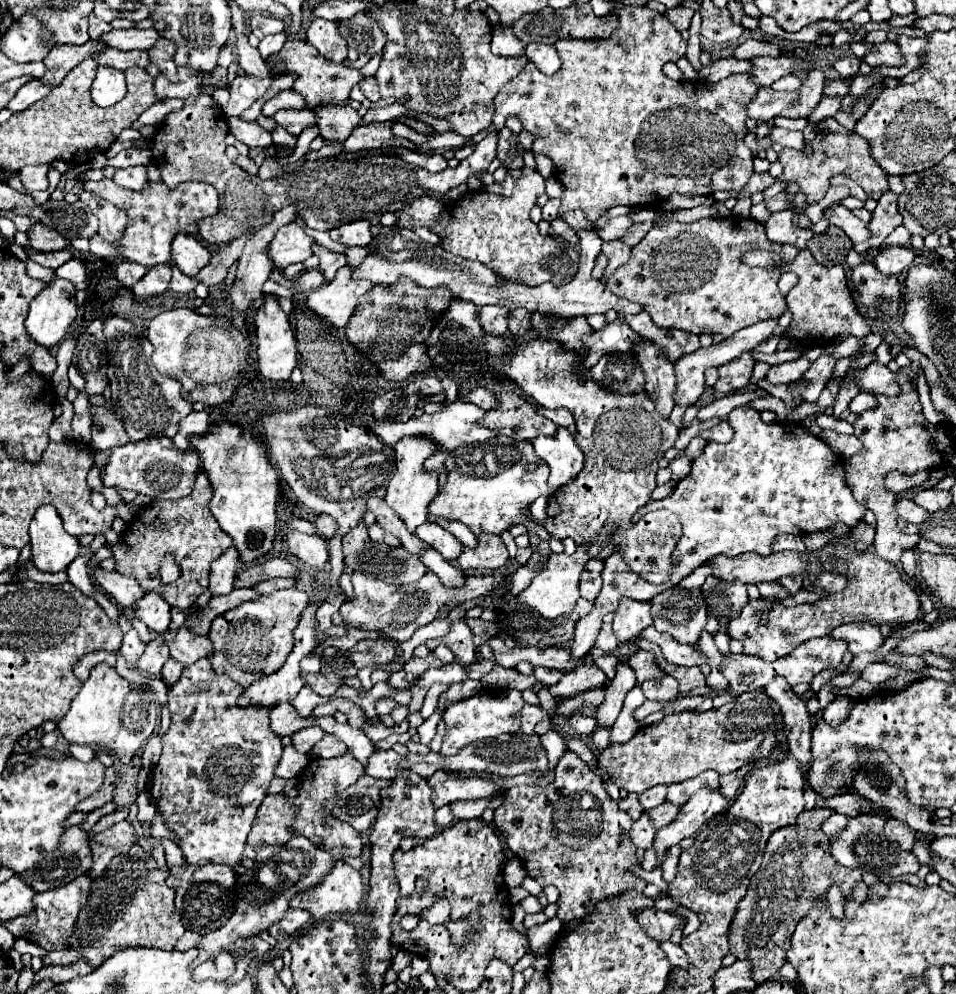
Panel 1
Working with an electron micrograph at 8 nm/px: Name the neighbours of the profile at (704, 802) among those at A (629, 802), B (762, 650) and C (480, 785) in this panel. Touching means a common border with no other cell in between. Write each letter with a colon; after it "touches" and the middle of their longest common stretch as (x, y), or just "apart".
A: apart
B: apart
C: apart

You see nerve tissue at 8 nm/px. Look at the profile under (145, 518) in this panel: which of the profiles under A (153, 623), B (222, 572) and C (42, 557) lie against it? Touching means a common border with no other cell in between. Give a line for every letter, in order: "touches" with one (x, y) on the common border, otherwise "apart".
A: touches (162, 597)
B: touches (212, 563)
C: apart

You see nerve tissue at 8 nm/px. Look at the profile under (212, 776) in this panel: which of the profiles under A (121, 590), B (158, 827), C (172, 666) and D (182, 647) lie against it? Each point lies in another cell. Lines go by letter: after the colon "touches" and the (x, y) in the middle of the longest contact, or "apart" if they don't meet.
A: apart
B: touches (168, 826)
C: touches (179, 678)
D: touches (196, 661)

